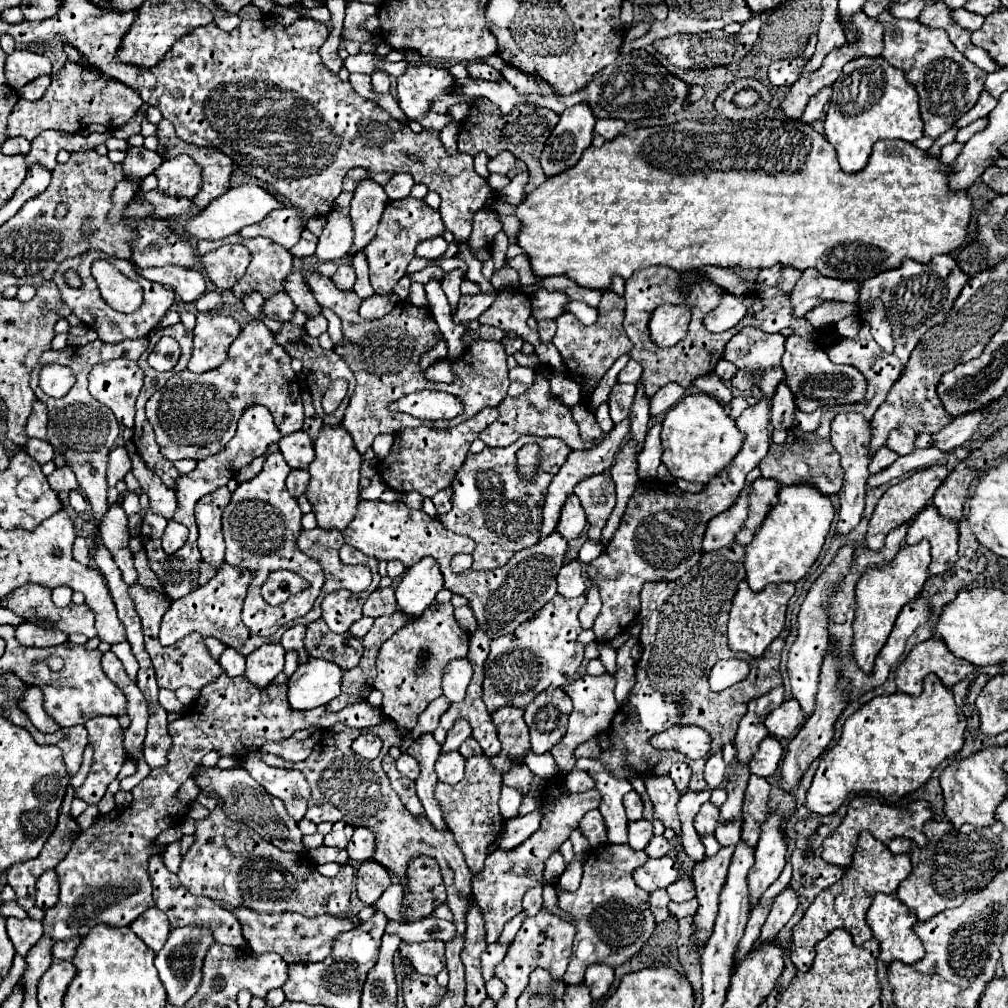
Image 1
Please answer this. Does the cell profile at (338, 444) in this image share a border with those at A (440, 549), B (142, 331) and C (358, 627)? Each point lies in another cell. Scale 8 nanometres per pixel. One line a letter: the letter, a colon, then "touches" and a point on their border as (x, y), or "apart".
A: touches (353, 517)
B: apart
C: apart

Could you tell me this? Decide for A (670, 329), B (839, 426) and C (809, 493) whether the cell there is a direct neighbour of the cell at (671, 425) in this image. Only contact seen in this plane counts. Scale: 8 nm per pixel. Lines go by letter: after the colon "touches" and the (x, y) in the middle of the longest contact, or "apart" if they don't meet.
A: apart
B: apart
C: apart

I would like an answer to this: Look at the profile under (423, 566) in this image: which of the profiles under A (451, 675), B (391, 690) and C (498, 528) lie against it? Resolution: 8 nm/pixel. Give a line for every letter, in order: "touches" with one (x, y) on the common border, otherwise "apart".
A: apart
B: touches (422, 613)
C: apart

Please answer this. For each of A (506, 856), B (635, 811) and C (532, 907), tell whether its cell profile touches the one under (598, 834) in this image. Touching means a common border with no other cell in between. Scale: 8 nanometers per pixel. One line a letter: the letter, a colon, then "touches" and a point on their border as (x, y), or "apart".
A: touches (585, 814)
B: apart
C: apart

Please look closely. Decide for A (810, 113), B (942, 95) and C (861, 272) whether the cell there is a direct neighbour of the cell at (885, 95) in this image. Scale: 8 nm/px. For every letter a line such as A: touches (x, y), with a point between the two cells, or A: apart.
A: touches (828, 101)
B: touches (911, 85)
C: touches (868, 157)

